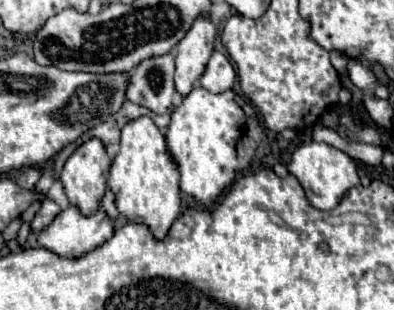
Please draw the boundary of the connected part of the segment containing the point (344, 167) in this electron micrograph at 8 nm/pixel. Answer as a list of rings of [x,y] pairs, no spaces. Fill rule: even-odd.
[[[306,142],[300,148],[294,150],[292,160],[288,164],[288,172],[298,178],[302,184],[308,202],[318,208],[318,210],[332,210],[340,204],[344,194],[360,184],[360,178],[356,174],[356,164],[354,160],[344,154],[342,150],[336,150],[328,144],[318,144],[318,142]]]

